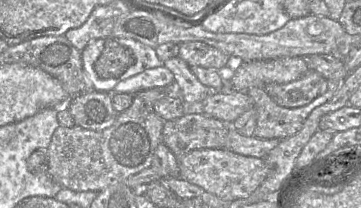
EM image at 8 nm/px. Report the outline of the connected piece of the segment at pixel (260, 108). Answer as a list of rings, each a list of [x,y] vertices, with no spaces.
[[[327,80],[327,89],[311,103],[286,108],[278,105],[268,95],[264,87],[253,87],[247,94],[253,100],[257,111],[257,125],[254,136],[260,139],[285,139],[296,134],[303,126],[310,113],[326,103],[340,88],[342,81]]]

